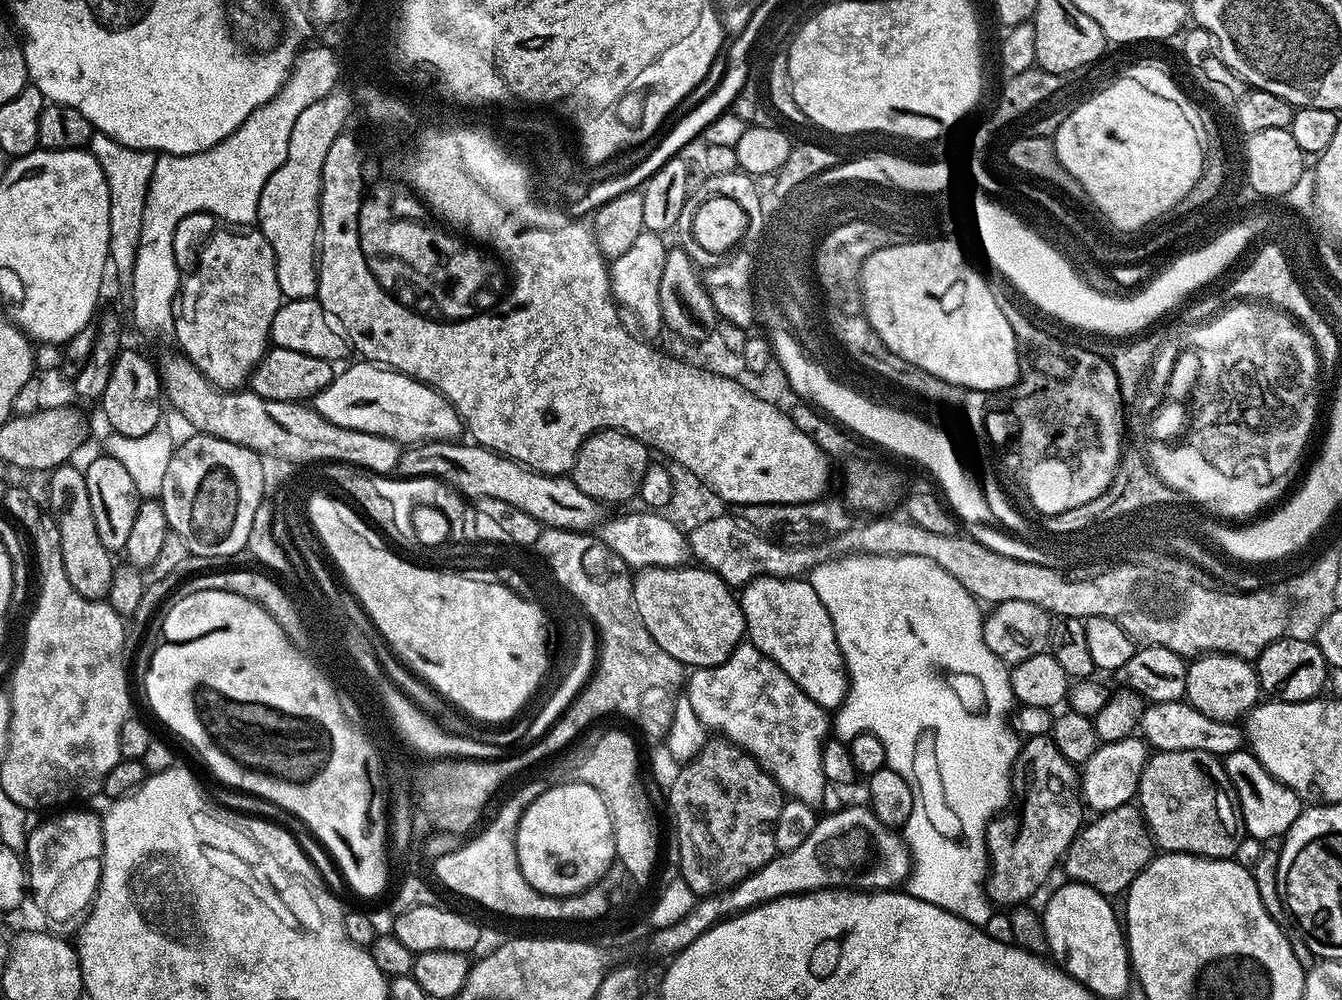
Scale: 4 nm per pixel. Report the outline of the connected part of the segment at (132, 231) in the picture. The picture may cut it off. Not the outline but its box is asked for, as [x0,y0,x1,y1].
[88,131,157,292]

